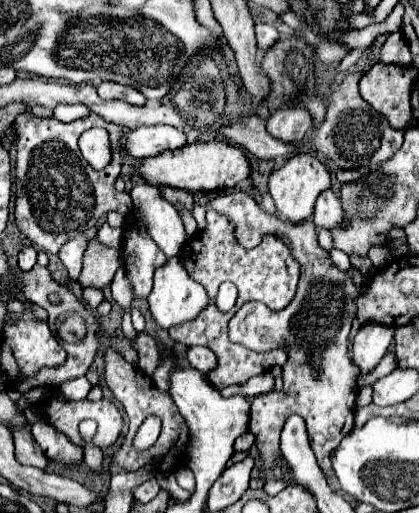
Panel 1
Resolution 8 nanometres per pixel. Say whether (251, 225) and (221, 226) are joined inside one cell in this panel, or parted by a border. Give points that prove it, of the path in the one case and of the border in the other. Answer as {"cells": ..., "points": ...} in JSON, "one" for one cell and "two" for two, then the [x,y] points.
{"cells":"two","points":[[207,210],[215,210],[226,215],[236,225],[235,237],[244,248],[252,249],[268,234],[279,236],[285,239],[287,243]]}

